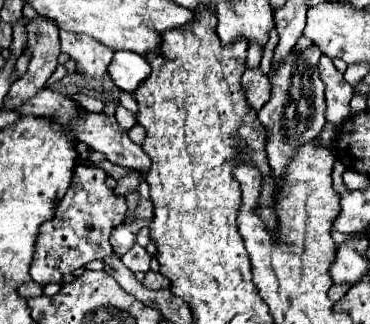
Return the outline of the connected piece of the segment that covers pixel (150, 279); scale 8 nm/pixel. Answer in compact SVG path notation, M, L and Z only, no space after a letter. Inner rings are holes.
M146 272L142 284L150 290L160 290L160 288L168 288L170 286L170 280L166 280L166 276L162 276L160 272Z

